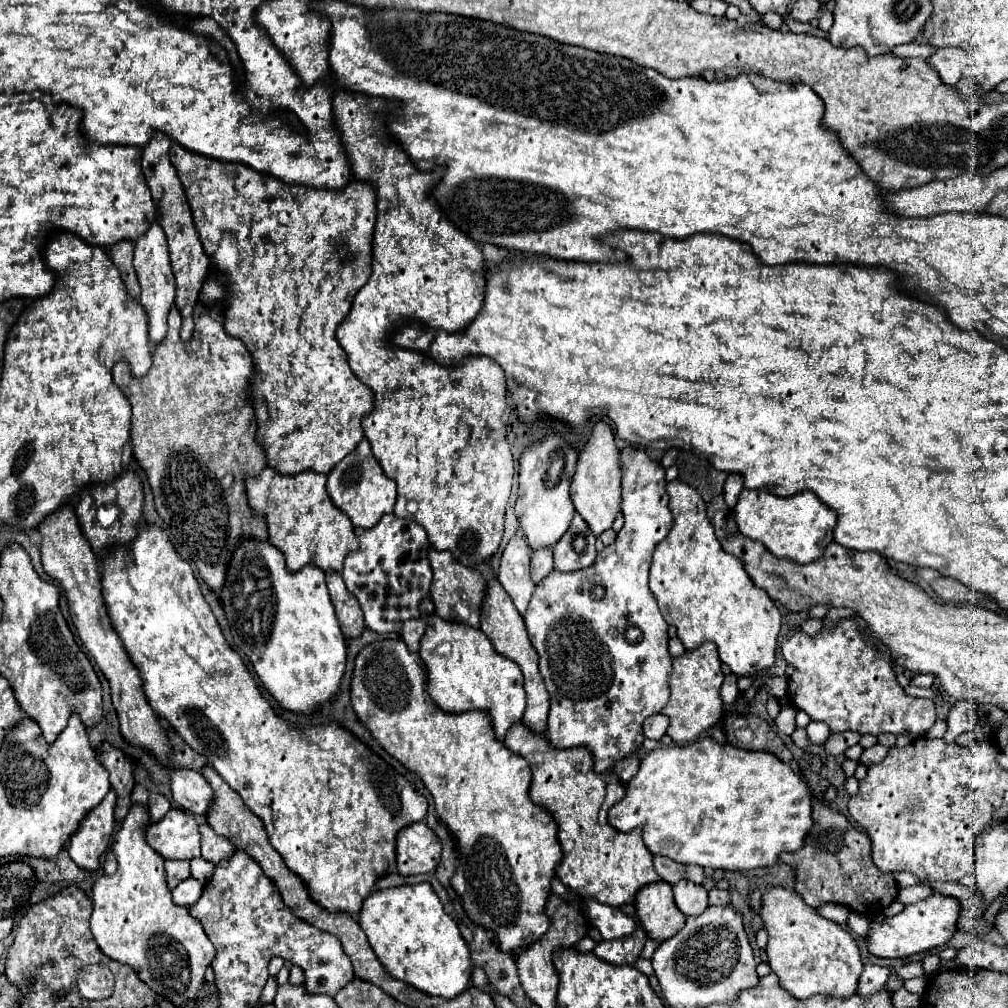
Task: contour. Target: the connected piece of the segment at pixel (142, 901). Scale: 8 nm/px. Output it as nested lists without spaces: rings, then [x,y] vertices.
[[[133,803],[111,841],[117,871],[99,877],[93,885],[91,933],[109,959],[133,967],[157,995],[173,1005],[185,1005],[187,999],[197,997],[205,981],[205,969],[215,955],[215,947],[205,937],[201,923],[191,917],[189,907],[173,903],[163,869],[165,859],[151,849],[145,839],[149,825],[149,811],[143,805]]]

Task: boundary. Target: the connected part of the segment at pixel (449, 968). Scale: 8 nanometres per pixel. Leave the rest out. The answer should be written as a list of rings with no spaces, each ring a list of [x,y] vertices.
[[[403,883],[399,887],[373,891],[357,915],[371,949],[383,961],[385,969],[427,995],[451,999],[471,985],[469,949],[455,919],[443,909],[431,883]]]

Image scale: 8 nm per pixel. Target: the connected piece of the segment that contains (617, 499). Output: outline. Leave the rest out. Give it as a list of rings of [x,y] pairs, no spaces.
[[[595,421],[593,433],[583,445],[577,469],[571,479],[571,499],[577,513],[587,521],[589,529],[595,535],[601,535],[605,529],[611,529],[611,523],[621,507],[621,469],[619,469],[619,449],[613,441],[613,431],[605,421]]]

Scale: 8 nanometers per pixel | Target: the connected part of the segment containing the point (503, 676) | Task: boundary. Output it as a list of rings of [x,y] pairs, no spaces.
[[[431,615],[427,619],[419,655],[427,667],[427,681],[431,679],[429,695],[443,711],[463,713],[469,709],[487,709],[491,713],[497,739],[503,739],[507,729],[523,717],[523,675],[515,661],[507,661],[503,655],[495,653],[489,637],[481,629]]]

